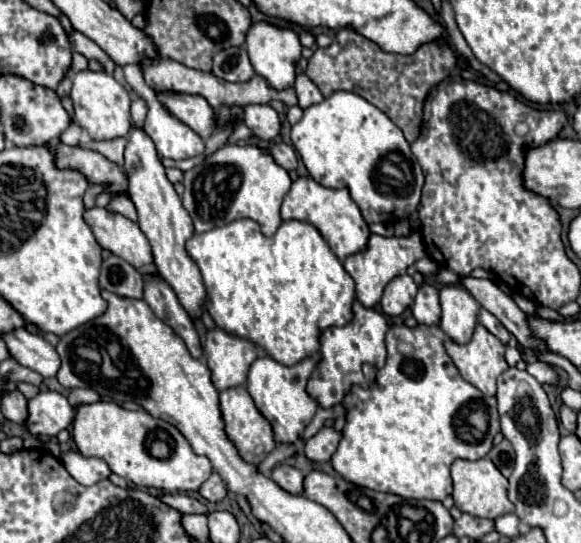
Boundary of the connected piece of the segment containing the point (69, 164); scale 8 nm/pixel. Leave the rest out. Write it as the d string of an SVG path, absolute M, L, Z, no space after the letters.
M61 141L47 143L45 147L53 153L57 169L73 169L81 173L91 185L107 185L105 193L127 193L129 179L125 169L105 155L83 147L69 147Z

